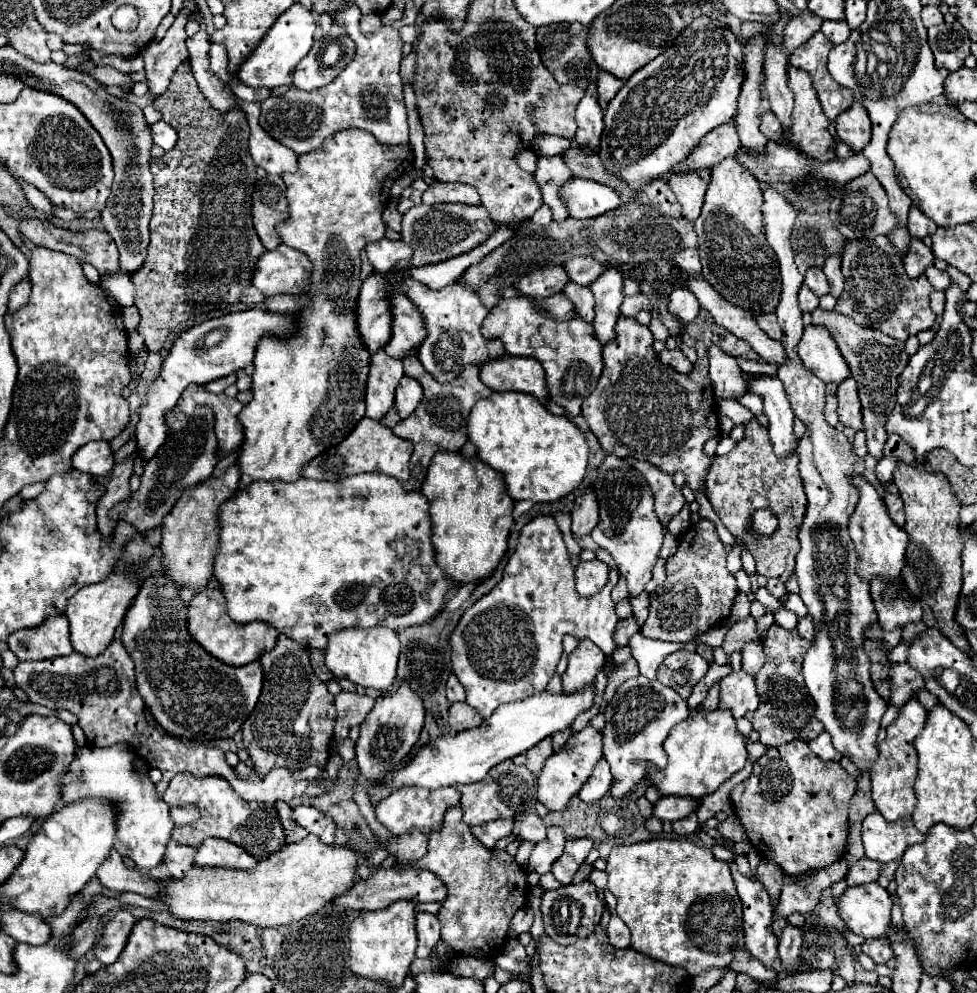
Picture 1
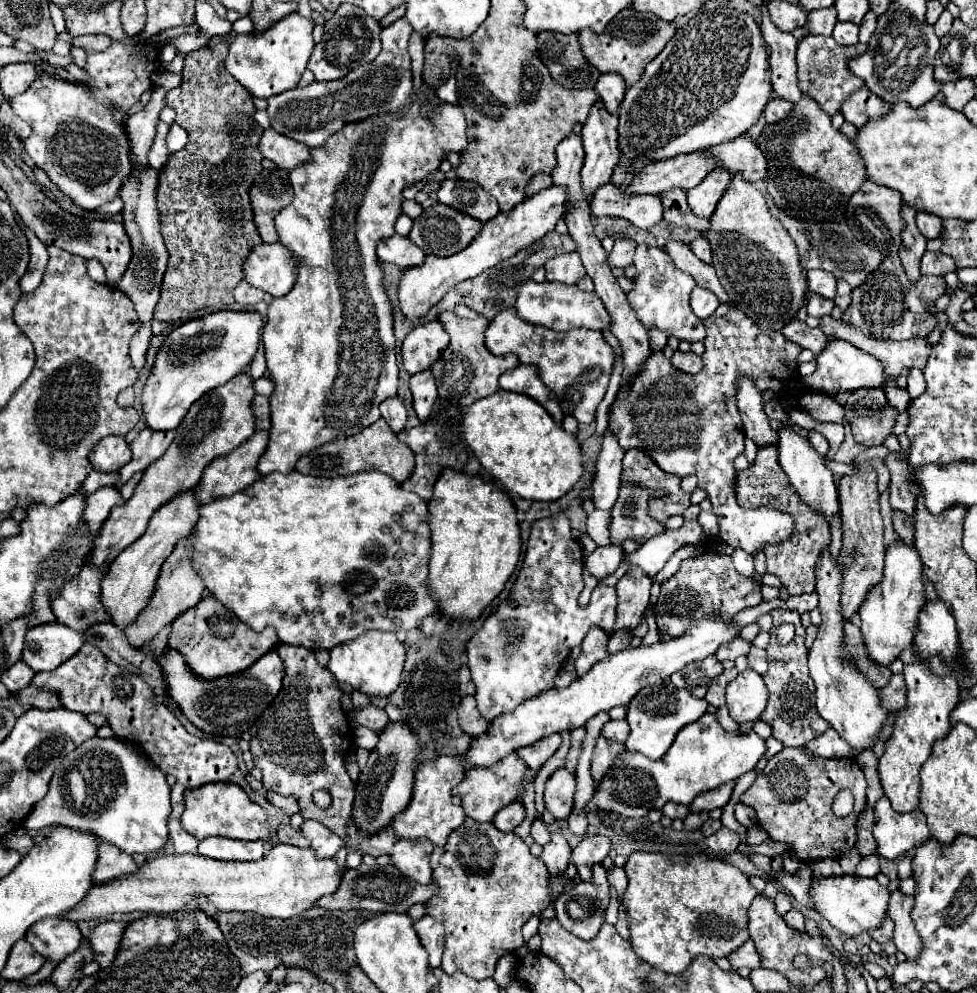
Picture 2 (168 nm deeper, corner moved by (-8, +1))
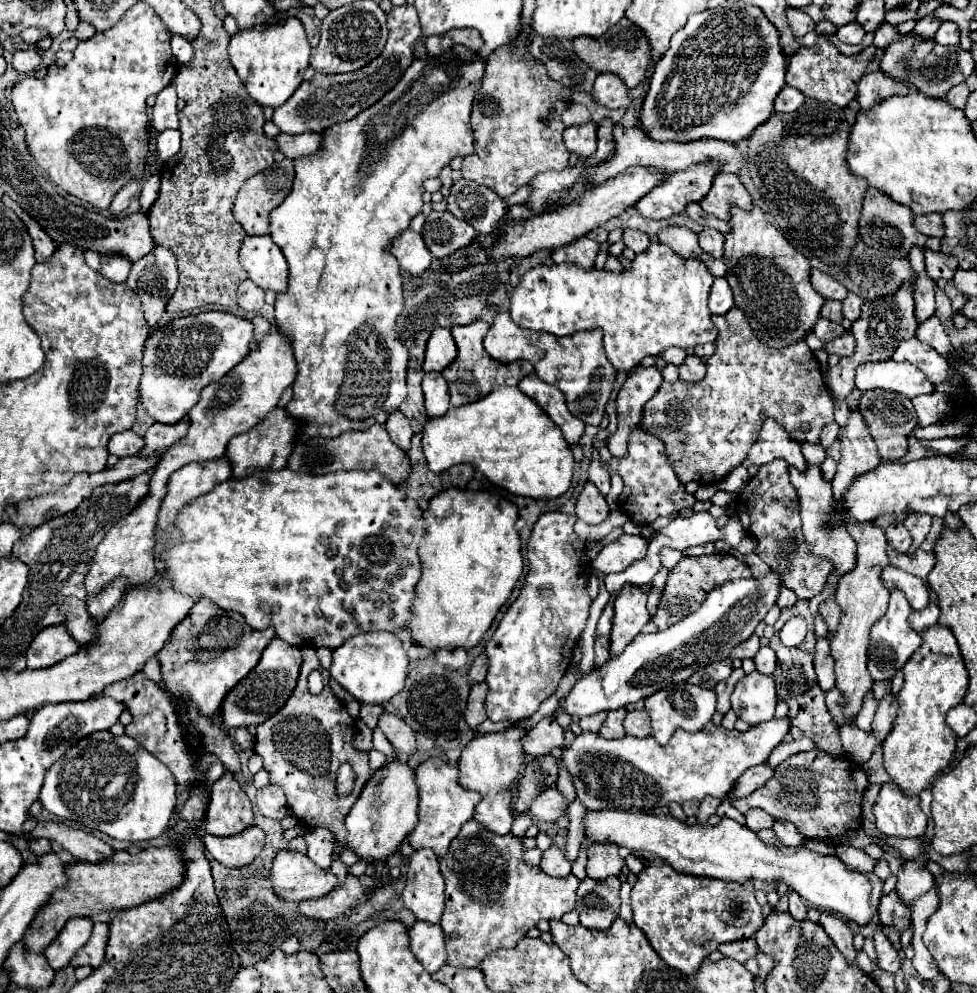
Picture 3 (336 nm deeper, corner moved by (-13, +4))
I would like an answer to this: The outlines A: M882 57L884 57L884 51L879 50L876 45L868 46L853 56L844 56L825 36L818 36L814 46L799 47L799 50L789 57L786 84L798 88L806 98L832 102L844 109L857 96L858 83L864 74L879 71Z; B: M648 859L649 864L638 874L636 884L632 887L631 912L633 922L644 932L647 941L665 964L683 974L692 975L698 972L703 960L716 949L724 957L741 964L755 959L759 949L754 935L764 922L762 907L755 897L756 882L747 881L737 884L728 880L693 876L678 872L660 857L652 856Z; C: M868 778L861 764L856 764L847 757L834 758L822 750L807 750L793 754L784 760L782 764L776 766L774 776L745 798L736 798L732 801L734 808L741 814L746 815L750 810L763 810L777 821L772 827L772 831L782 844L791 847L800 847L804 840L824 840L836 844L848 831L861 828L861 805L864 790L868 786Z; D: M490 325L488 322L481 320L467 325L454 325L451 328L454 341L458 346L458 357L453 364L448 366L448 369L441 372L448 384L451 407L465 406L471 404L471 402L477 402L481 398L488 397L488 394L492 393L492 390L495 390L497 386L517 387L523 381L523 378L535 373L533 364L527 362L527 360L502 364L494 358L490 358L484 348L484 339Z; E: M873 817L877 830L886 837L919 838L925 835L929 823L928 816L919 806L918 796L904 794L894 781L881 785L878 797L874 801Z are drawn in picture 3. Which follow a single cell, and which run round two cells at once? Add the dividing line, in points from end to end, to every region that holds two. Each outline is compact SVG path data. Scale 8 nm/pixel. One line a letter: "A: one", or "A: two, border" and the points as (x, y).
A: one
B: two, border (753, 936), (724, 942), (717, 949)
C: two, border (777, 821), (789, 821), (806, 839)
D: one
E: one

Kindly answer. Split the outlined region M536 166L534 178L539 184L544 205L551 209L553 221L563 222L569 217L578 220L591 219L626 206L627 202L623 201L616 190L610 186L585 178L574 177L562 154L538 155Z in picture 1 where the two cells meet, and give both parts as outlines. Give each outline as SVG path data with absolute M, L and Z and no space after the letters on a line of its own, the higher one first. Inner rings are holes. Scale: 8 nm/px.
M562 154L538 155L534 178L539 184L544 205L551 209L553 221L563 222L569 218L568 208L560 196L560 189L574 178Z
M579 177L566 182L560 189L560 196L568 208L569 216L578 220L607 214L627 203L610 186Z

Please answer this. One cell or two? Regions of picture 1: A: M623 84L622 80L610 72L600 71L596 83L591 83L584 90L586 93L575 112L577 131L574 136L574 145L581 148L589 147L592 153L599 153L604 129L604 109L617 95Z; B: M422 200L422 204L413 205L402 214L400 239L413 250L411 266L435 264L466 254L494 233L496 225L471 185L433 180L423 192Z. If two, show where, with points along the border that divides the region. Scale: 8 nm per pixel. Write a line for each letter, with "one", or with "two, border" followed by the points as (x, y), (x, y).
A: two, border (596, 83), (597, 103), (603, 109)
B: two, border (423, 203), (453, 202), (480, 205)

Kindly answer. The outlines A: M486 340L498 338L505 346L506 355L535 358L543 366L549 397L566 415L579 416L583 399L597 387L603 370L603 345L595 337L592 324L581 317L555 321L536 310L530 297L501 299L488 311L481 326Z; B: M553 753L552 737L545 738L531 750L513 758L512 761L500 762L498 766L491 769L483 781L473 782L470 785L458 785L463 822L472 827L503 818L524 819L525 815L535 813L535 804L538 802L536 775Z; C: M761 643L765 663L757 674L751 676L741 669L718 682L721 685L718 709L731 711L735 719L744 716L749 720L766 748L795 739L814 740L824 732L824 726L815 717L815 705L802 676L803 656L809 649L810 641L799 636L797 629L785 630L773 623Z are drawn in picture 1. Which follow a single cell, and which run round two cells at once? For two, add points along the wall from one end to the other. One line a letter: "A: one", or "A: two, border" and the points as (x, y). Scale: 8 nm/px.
A: one
B: two, border (511, 761), (524, 765), (535, 775)
C: two, border (754, 676), (759, 702), (753, 711), (748, 712), (744, 716)

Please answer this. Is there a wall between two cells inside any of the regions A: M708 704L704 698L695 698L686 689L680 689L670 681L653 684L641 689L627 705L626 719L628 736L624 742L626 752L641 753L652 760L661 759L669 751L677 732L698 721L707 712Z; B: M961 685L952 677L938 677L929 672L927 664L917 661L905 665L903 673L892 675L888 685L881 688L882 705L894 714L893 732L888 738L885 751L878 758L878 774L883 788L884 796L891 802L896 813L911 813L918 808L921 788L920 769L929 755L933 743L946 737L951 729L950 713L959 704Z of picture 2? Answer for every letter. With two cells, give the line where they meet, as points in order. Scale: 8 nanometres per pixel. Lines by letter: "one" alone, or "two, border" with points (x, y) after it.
A: one
B: two, border (902, 674), (906, 687), (906, 701), (905, 705), (894, 714)

